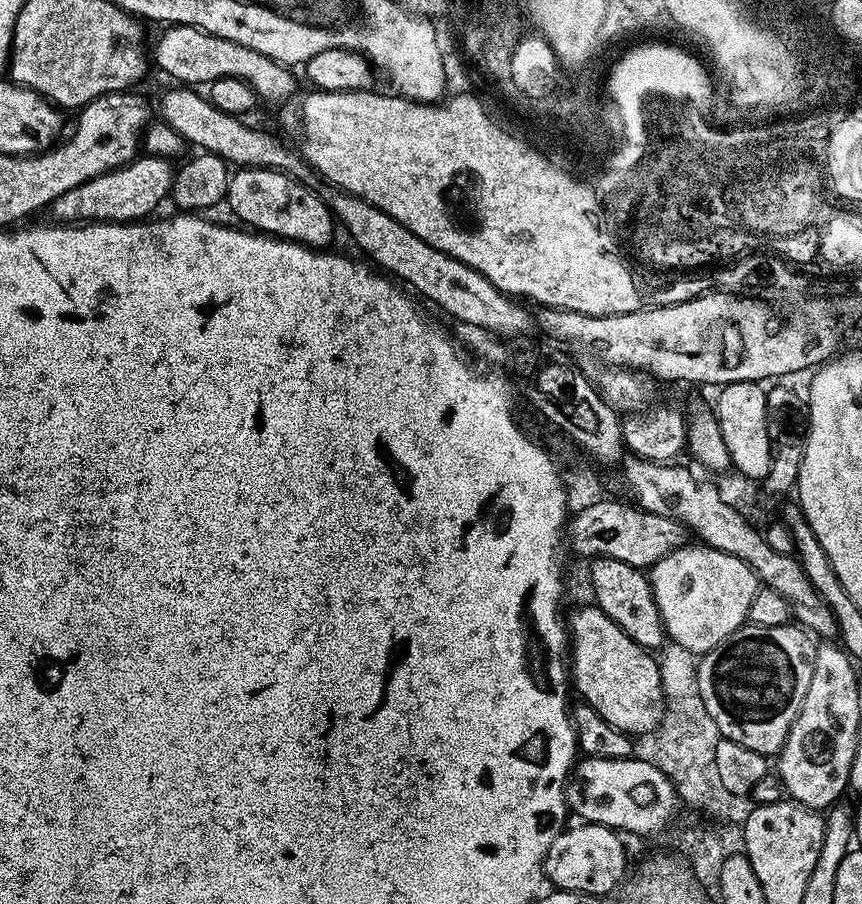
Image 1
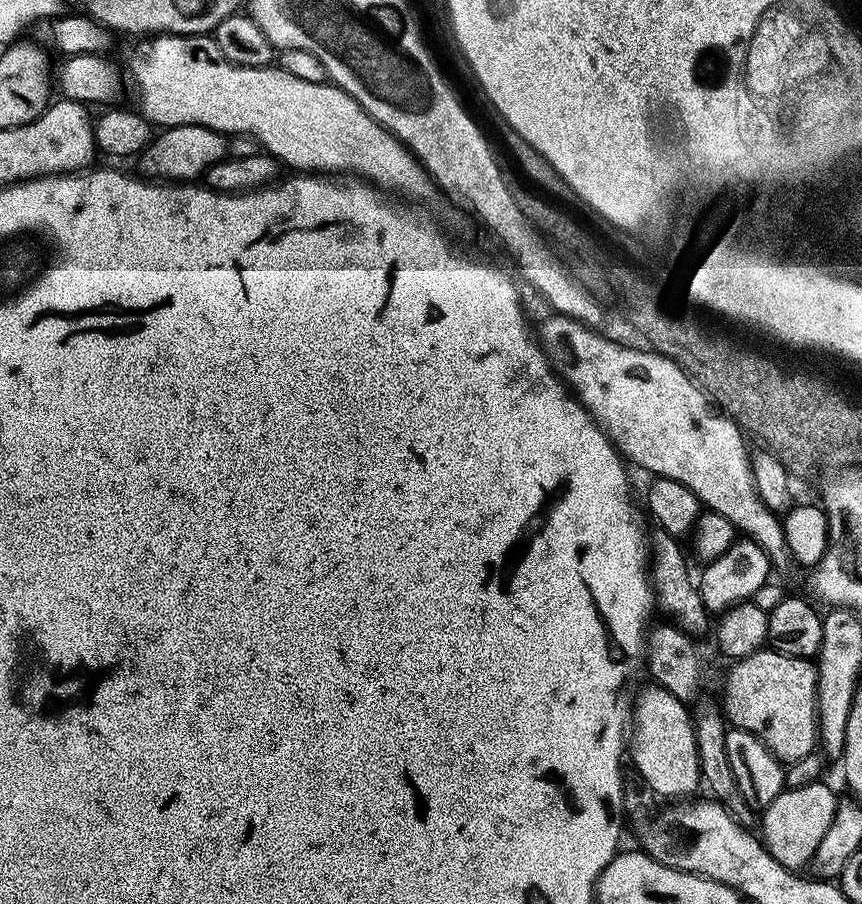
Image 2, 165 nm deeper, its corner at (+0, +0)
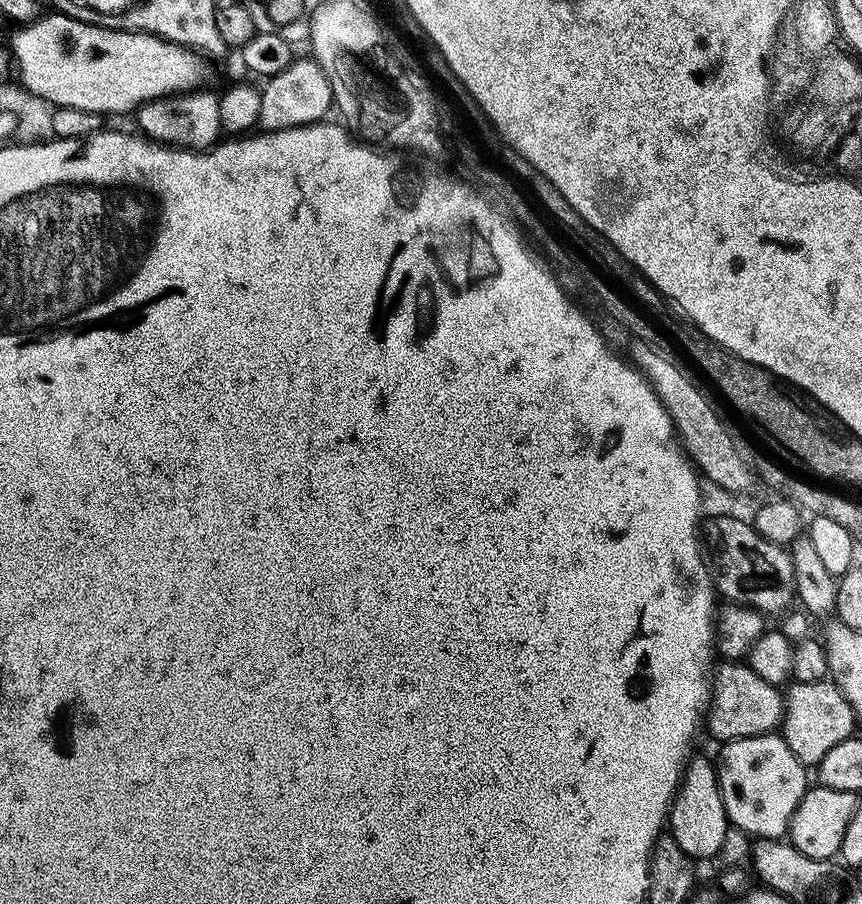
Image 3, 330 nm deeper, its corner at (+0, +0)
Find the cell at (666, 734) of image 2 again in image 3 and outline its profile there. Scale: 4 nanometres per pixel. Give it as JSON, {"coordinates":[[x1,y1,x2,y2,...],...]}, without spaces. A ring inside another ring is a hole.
{"coordinates":[[693,755,685,769,683,781,673,799,666,821,674,841,696,862,716,856,728,840,730,825,722,802,720,783,716,777,716,764,706,757]]}

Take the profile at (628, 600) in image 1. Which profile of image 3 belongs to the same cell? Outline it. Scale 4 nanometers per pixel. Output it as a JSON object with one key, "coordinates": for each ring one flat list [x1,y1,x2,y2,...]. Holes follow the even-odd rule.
{"coordinates":[[721,661,713,671,712,697,704,722,706,732,708,728,709,734,720,744,740,737,767,735,783,721,783,697,781,689,759,677,751,665,741,661]]}

